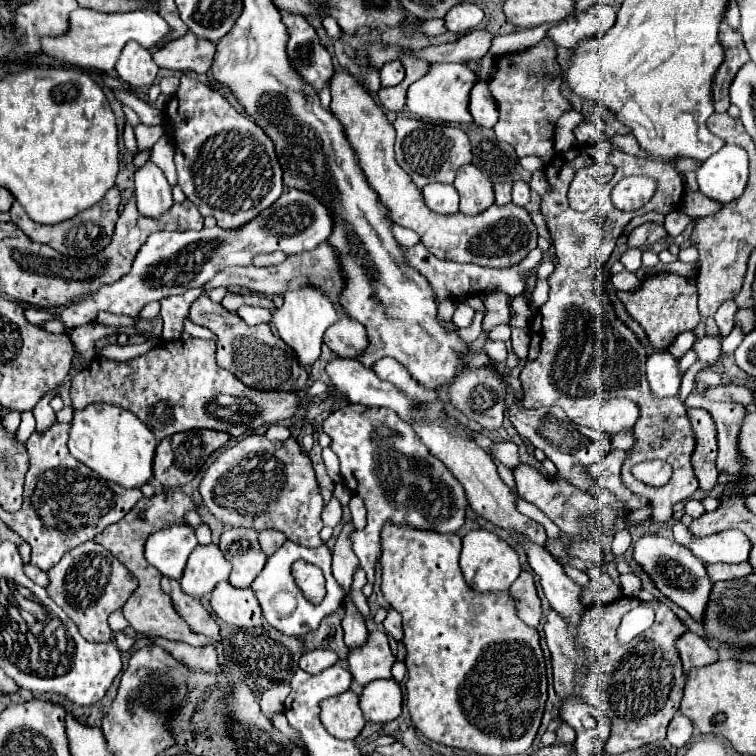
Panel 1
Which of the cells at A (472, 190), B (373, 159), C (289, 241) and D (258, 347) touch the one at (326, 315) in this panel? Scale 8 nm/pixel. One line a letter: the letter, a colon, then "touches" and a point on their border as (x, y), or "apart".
A: apart
B: apart
C: apart
D: touches (292, 350)

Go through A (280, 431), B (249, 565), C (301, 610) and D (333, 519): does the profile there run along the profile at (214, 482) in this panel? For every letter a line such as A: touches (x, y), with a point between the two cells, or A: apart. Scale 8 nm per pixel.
A: touches (276, 439)
B: touches (245, 527)
C: touches (304, 546)
D: touches (321, 515)

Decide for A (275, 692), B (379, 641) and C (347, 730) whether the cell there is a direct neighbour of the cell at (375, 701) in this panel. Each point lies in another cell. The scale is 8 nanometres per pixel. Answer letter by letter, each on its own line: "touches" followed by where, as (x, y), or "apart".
A: apart
B: touches (378, 678)
C: touches (361, 709)

